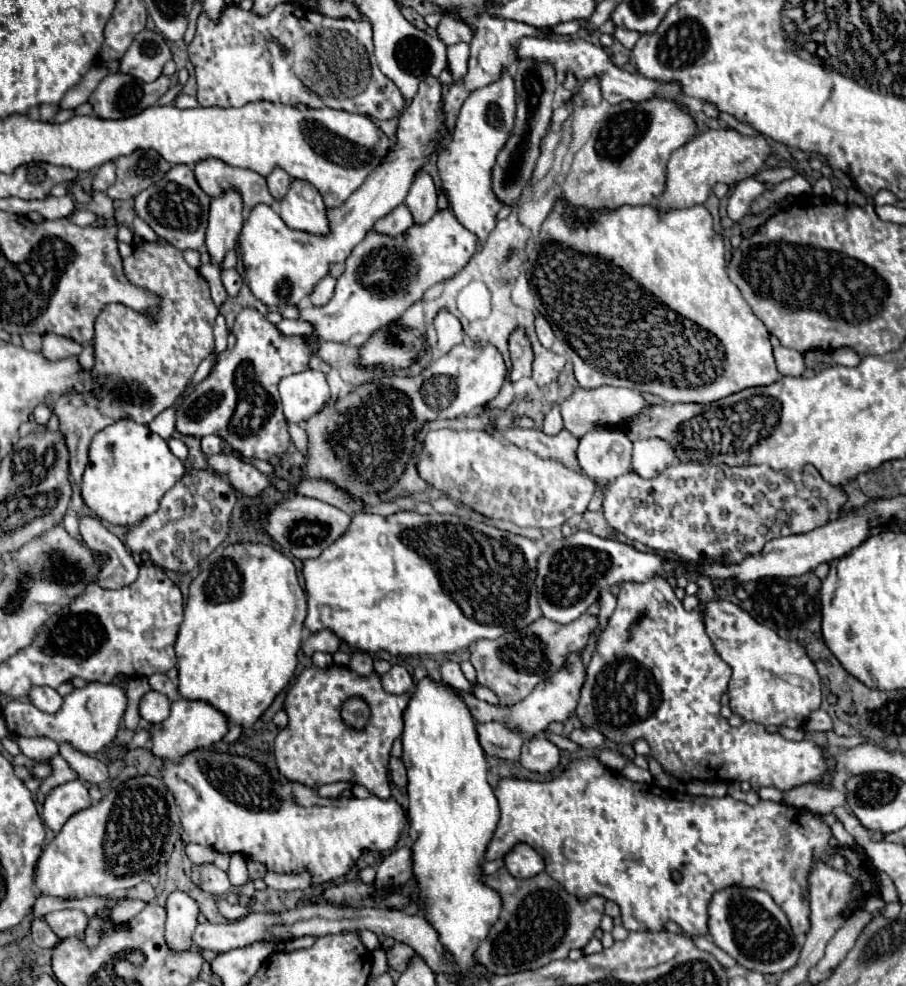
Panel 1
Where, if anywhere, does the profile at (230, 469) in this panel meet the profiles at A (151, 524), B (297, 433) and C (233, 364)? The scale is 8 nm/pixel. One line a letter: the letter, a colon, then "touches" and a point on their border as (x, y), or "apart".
A: touches (226, 479)
B: apart
C: touches (239, 454)

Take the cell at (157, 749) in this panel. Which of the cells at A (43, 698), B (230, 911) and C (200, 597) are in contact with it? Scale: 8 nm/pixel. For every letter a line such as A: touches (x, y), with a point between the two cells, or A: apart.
A: apart
B: apart
C: touches (208, 704)

